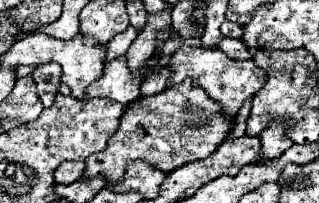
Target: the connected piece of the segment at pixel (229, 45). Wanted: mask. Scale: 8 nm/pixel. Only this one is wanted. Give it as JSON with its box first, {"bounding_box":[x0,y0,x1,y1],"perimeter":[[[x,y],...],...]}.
{"bounding_box":[219,38,251,60],"perimeter":[[[223,38],[219,42],[219,48],[233,60],[251,60],[247,46],[243,42],[239,42],[239,38]]]}

